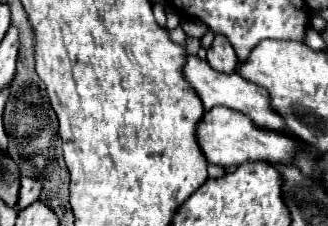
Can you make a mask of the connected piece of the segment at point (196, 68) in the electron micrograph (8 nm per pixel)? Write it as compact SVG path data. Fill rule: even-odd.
M187 56L187 62L181 68L183 78L191 84L191 88L195 88L197 96L201 98L205 110L211 110L215 106L225 106L237 112L243 112L247 116L251 116L251 120L261 126L261 128L269 128L269 130L281 130L287 132L287 126L283 122L283 118L279 118L279 114L275 114L275 110L269 106L269 94L265 88L251 84L249 80L241 78L237 72L235 74L223 74L217 70L211 70L211 66L207 66L207 60L199 58L199 56Z

